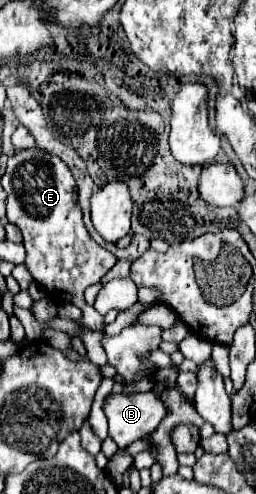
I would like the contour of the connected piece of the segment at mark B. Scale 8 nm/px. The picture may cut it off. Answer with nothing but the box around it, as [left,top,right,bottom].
[102,392,166,448]

